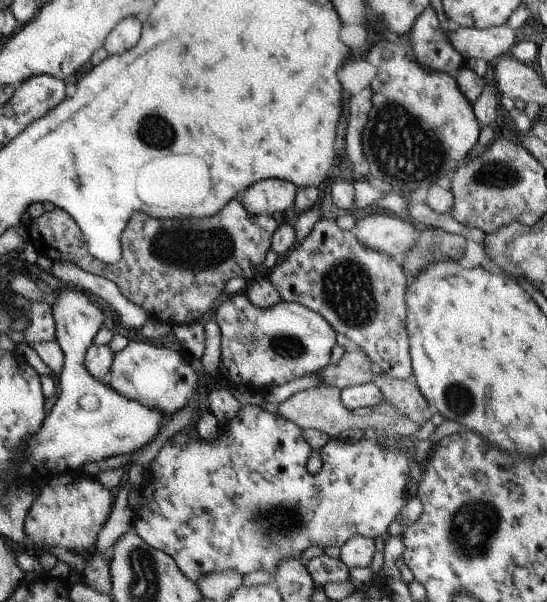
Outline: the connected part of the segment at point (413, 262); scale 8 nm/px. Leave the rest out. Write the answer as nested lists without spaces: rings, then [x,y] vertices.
[[[438,227],[422,228],[402,268],[408,268],[415,277],[426,265],[446,259],[459,261],[465,250],[466,239],[462,235],[448,233]]]

